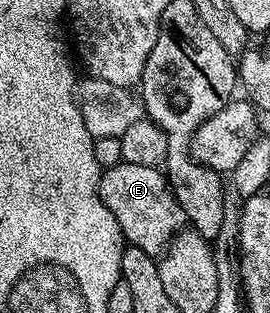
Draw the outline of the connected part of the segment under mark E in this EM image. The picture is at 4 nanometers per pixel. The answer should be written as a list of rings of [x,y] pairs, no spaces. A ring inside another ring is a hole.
[[[121,160],[115,167],[102,172],[97,194],[103,199],[103,207],[115,215],[122,238],[148,253],[164,253],[170,241],[186,228],[183,211],[175,195],[169,192],[169,182],[158,167],[139,167],[139,163]]]

